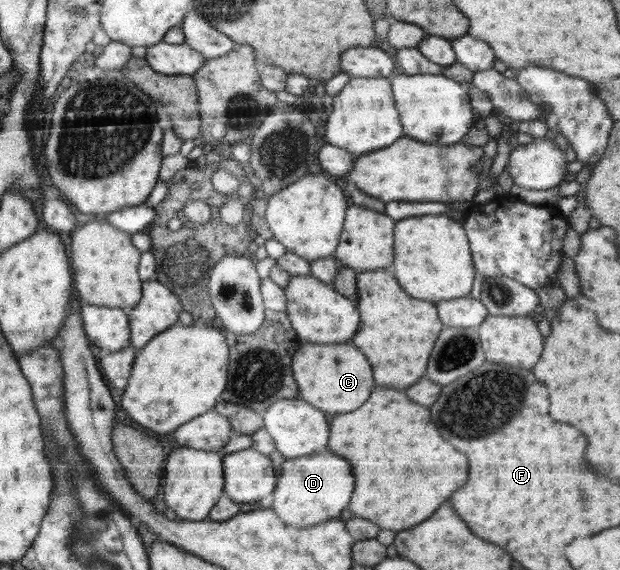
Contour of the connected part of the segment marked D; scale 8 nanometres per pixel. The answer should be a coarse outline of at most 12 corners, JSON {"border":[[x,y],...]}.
{"border":[[327,449],[282,464],[271,508],[310,529],[339,517],[350,462]]}

